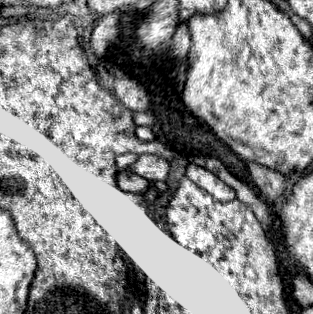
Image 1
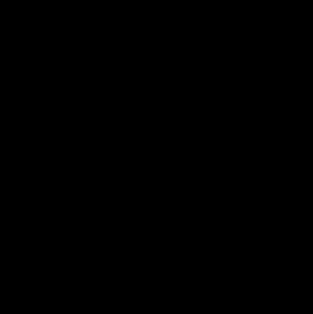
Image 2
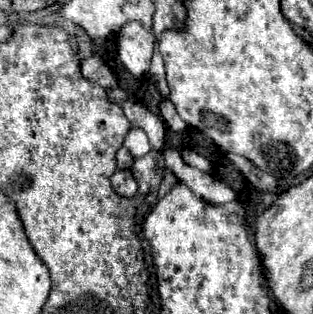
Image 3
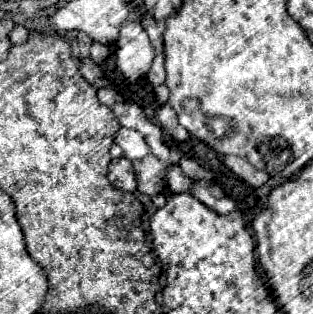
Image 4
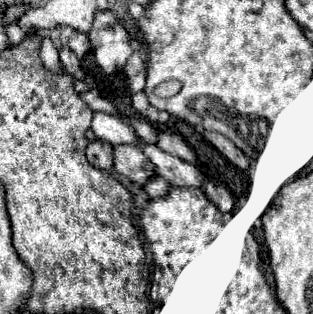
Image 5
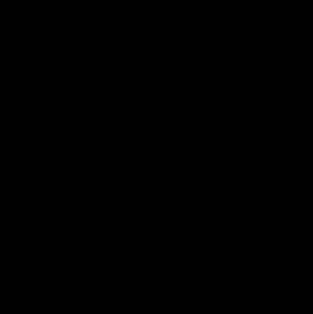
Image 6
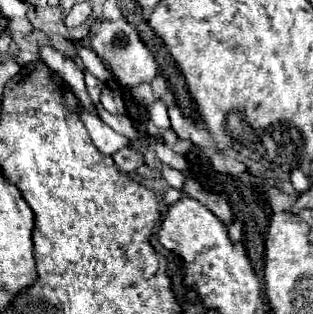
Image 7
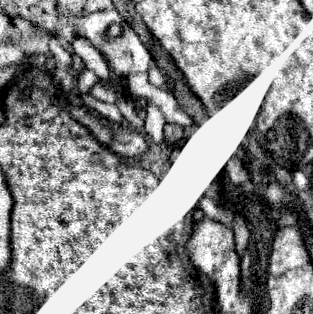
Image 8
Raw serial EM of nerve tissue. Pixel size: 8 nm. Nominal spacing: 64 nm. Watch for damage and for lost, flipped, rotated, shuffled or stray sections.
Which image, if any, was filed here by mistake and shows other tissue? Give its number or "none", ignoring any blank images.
none

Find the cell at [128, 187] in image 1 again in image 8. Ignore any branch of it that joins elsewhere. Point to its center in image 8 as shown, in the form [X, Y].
[127, 144]

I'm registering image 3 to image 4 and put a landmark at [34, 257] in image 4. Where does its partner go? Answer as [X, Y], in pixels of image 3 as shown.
[37, 258]

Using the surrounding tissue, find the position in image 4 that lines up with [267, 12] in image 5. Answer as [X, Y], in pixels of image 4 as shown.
[274, 17]

